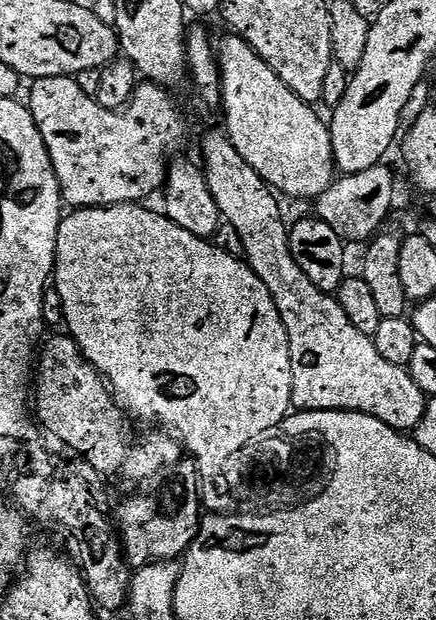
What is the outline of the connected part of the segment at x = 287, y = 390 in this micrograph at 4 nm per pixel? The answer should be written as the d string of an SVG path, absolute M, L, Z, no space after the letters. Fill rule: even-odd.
M134 203L106 205L99 209L74 208L70 217L69 214L62 216L57 236L55 287L59 291L59 299L63 299L68 336L77 342L86 359L105 378L120 408L138 422L154 421L157 424L154 426L172 431L183 442L184 448L193 452L196 468L205 465L205 469L209 469L209 465L221 465L221 461L225 461L229 453L240 458L250 448L248 445L252 441L260 442L290 416L294 408L293 371L287 327L277 310L271 291L267 291L263 279L259 279L259 275L240 256L232 257L227 250L213 245L217 243L212 240L191 235L191 231L183 231L183 227L166 217L164 212L157 210L156 213L153 209L144 209L145 207L144 204Z

